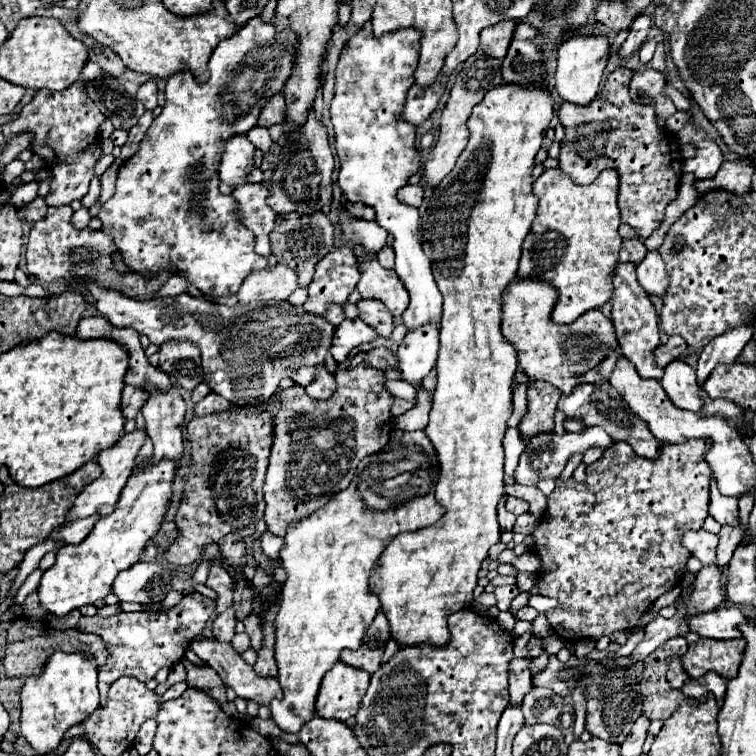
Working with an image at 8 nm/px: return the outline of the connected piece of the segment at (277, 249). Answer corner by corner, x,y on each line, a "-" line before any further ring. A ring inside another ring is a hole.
312,212
312,214
278,214
276,228
270,232
270,246
272,254
278,262
288,264
298,272
298,284
308,286
314,276
314,266
318,260
324,258
334,248
334,226
330,224
328,216
324,212

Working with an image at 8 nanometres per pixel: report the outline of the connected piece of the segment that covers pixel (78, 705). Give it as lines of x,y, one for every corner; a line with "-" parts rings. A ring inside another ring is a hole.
52,652
52,656
42,666
42,672
38,676
26,678
20,692
20,704
22,736
38,754
54,750
70,726
78,724
100,706
96,660
84,652

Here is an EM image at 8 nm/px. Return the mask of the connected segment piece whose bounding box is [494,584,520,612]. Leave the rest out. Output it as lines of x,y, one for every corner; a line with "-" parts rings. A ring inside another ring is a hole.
514,584
514,586
498,586
496,590
494,590
494,594
496,594
496,600
498,600
498,610
506,610
506,612
510,612
510,602
512,602
512,598
514,596
518,596
518,586

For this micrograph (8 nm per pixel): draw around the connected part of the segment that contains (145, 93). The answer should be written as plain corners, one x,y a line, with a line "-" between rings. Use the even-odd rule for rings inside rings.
150,78
148,82
144,82
144,84
138,88
136,98
146,106
146,110
154,110
154,108
156,108
156,94
158,94
156,80

